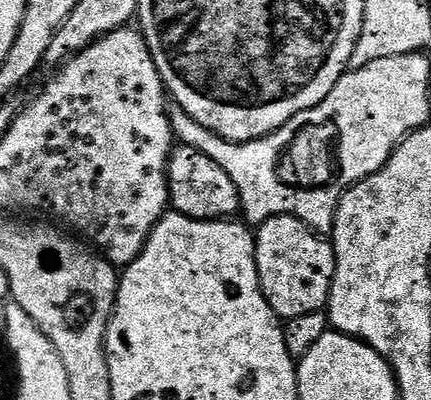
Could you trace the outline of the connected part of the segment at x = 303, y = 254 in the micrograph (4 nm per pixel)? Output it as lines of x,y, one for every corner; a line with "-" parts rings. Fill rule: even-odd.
277,215
272,217
268,221
257,224
256,234
254,236
254,248
256,249
256,269
258,270
258,276
260,277
260,285
262,286
262,292
264,297
268,301
268,305
273,311
278,314
279,319
285,321
292,317
300,317
303,313
316,313
323,310
330,302
330,286
334,280
334,245
333,242
327,241
323,236
319,235
316,231
311,231
310,226
304,221
300,221
296,217
291,215

